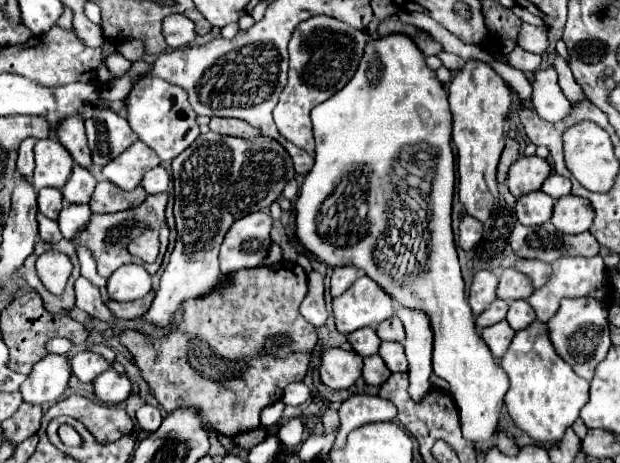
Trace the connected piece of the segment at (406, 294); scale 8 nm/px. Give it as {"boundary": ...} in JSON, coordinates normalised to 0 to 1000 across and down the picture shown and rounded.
{"boundary":[[[652,73],[616,78],[590,95],[571,168],[532,216],[503,238],[510,354],[497,371],[477,432],[477,510],[484,527],[532,575],[574,575],[606,605],[642,657],[684,670],[700,713],[700,808],[726,829],[735,864],[748,946],[784,959],[803,924],[806,881],[819,842],[819,812],[800,786],[774,730],[758,674],[742,592],[732,501],[732,328],[729,242],[723,203],[703,156],[687,143],[687,121]]]}

